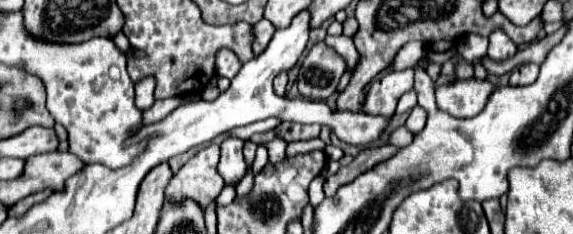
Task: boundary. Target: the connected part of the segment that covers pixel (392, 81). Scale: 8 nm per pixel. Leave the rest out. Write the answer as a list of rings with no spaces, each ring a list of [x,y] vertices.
[[[407,68],[401,72],[389,72],[385,76],[377,76],[369,84],[369,90],[365,92],[365,102],[363,102],[361,112],[391,118],[395,114],[397,100],[405,92],[413,90],[413,76],[415,76],[413,68]]]

